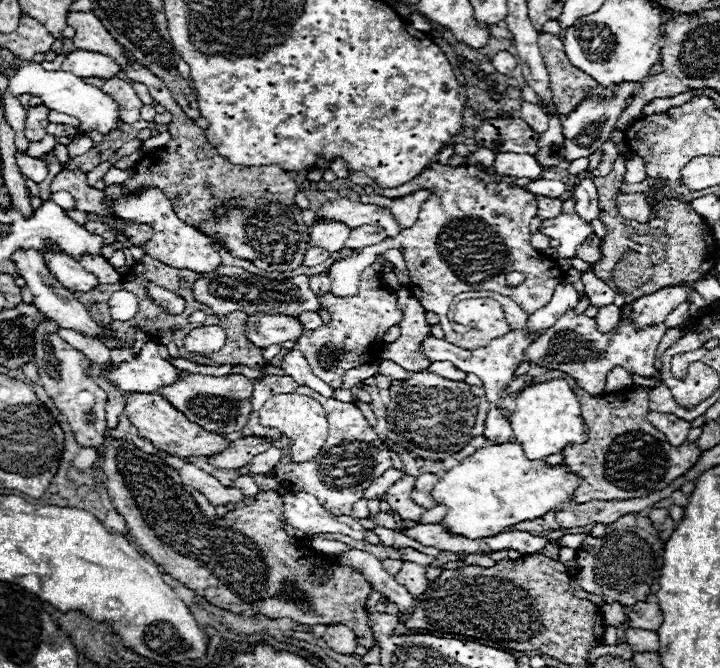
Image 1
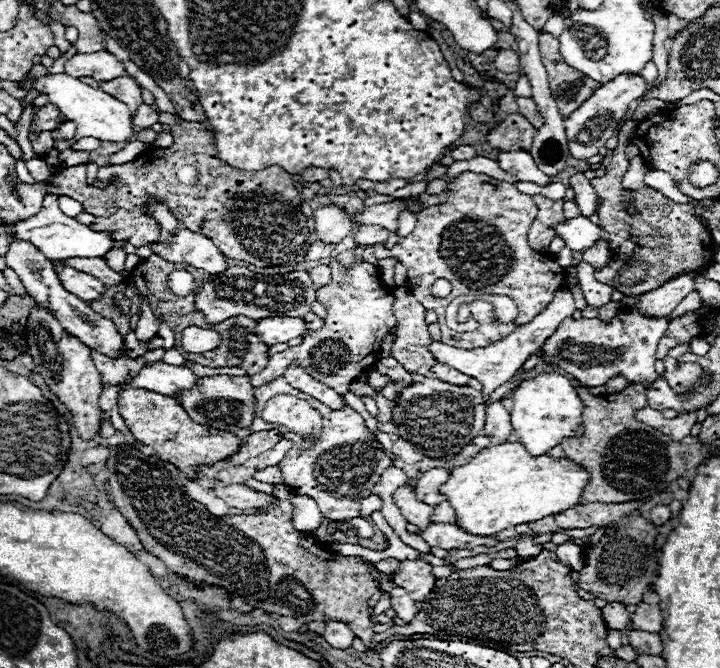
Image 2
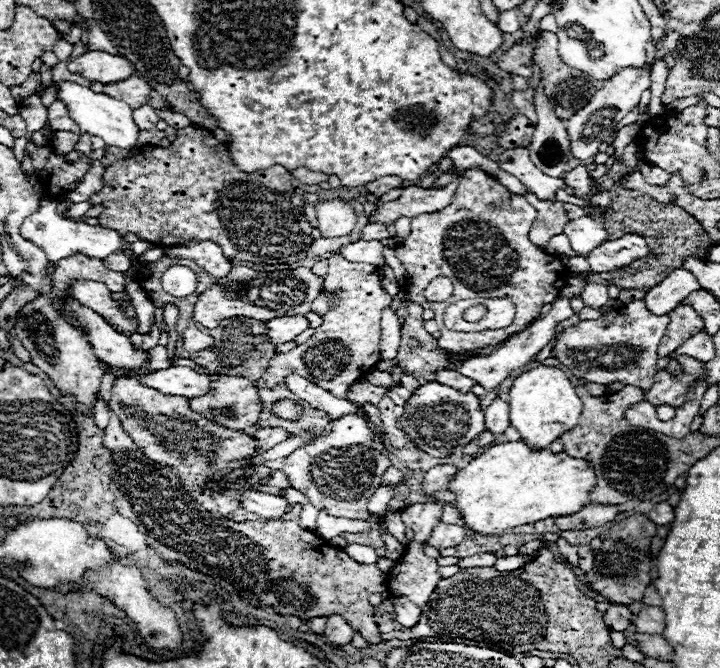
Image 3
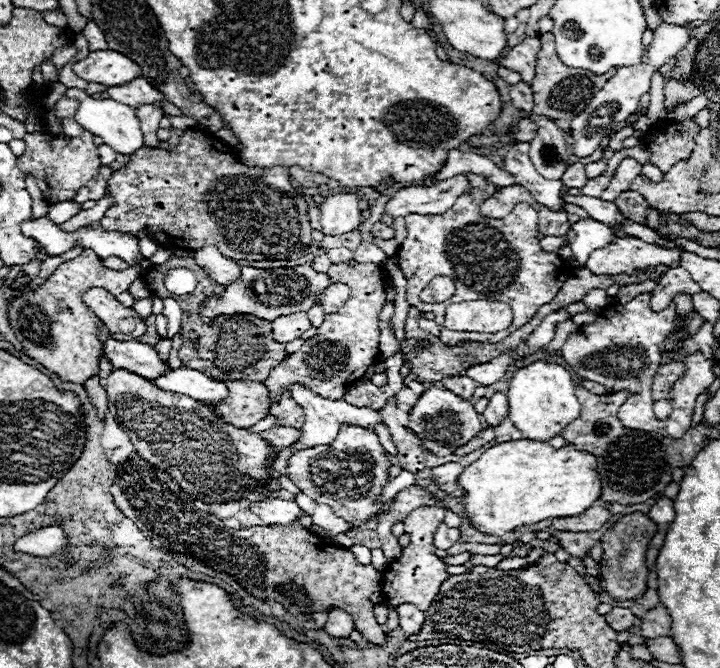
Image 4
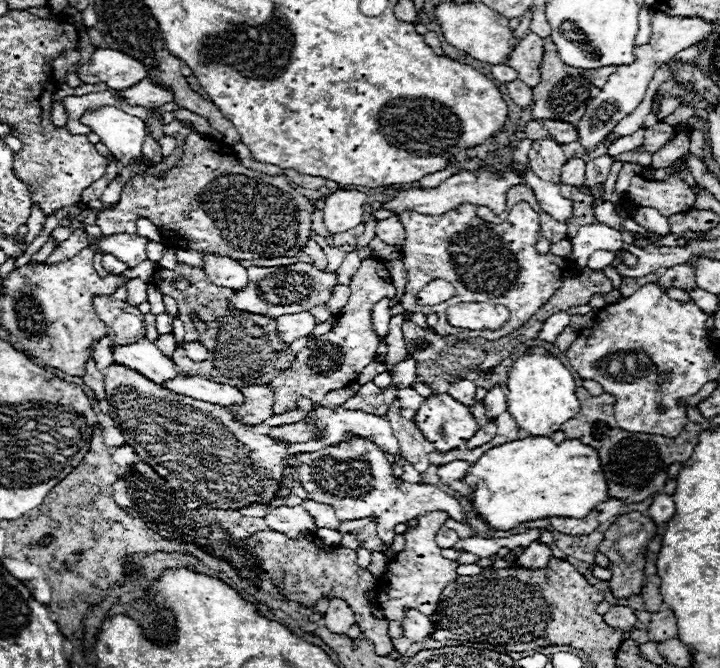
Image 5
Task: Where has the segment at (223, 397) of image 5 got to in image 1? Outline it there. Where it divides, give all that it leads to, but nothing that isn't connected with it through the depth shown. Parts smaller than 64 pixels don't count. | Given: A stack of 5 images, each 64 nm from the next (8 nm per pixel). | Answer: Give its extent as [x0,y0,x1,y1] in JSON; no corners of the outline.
[108,342,178,394]

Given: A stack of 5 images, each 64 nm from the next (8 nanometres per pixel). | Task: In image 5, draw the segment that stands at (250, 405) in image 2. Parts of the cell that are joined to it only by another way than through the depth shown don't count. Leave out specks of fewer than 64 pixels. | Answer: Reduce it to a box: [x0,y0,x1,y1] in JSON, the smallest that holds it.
[228,384,274,426]

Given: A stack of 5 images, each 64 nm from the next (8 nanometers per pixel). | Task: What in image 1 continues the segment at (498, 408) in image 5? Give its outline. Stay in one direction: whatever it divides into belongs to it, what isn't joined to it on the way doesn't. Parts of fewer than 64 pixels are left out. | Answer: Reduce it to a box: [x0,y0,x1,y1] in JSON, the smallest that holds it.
[484,408,512,444]

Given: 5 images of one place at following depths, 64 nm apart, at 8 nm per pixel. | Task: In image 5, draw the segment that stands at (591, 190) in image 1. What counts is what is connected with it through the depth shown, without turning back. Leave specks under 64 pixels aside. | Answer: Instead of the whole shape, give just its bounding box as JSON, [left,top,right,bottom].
[562,158,584,186]

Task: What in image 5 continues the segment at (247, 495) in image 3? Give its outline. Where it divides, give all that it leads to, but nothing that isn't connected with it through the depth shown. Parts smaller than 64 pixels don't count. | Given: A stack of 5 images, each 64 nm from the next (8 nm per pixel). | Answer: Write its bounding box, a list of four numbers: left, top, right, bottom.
[264,506,316,538]

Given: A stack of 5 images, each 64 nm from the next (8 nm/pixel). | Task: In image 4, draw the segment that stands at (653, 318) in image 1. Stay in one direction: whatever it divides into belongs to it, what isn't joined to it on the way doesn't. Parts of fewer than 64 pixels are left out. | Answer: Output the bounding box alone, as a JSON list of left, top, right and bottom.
[650,268,700,310]

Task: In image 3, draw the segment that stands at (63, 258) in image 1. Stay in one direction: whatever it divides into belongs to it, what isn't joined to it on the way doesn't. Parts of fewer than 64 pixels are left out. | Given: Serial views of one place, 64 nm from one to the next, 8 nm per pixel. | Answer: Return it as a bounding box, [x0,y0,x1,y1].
[70,280,138,334]

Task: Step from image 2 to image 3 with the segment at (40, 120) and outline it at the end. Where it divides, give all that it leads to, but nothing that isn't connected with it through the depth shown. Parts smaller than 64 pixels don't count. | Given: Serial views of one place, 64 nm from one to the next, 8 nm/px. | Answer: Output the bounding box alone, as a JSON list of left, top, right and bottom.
[46,102,78,132]

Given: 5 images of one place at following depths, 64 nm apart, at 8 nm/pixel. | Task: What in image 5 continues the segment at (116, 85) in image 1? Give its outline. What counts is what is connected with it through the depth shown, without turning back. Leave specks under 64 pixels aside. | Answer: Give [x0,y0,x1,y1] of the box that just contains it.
[114,78,172,106]

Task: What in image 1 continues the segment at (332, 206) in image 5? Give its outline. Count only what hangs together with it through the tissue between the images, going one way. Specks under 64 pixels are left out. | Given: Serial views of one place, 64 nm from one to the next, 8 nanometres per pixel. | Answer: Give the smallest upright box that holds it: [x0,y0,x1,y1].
[310,220,350,254]

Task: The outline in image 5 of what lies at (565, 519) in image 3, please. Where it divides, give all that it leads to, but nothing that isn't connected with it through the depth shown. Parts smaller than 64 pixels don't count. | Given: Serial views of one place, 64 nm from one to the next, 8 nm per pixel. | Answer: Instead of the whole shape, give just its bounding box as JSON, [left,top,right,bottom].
[550,510,600,534]

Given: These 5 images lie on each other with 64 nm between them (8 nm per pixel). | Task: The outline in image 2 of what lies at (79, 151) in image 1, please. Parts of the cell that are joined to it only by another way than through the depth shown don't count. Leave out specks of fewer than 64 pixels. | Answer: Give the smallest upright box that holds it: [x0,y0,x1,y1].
[72,137,101,151]

